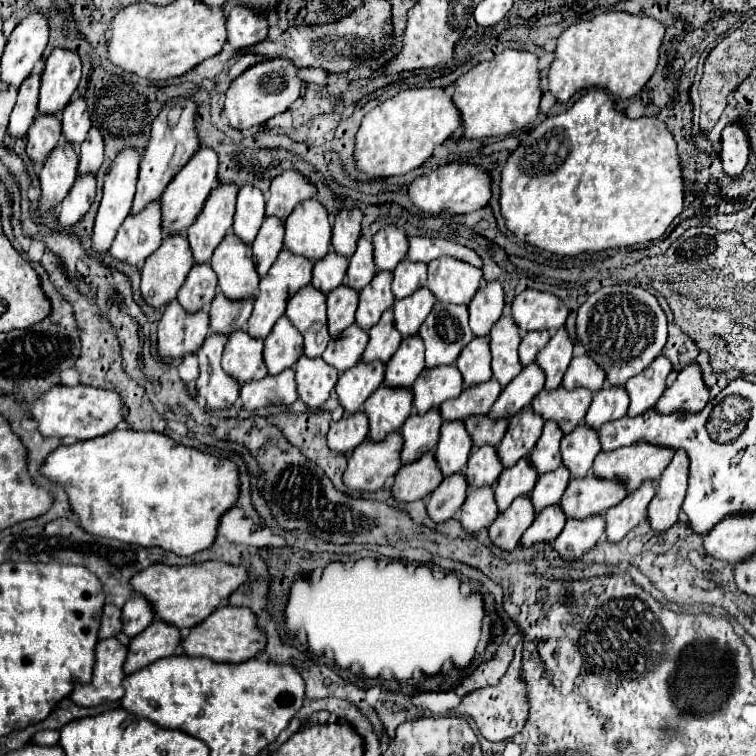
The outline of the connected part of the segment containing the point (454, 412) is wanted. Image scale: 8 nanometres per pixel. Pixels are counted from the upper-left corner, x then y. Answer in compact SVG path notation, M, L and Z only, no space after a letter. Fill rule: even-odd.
M495 379L463 389L463 393L457 399L441 403L441 417L445 421L463 421L469 415L487 415L491 405L497 401L499 393L501 385L495 383Z

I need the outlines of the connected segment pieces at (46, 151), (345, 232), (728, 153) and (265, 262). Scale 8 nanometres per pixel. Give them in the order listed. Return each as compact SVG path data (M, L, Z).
M37 115L27 133L27 155L35 167L49 159L61 139L61 121L55 115Z
M359 209L341 211L337 215L333 237L331 237L331 247L337 255L343 255L347 259L353 255L357 241L361 237L361 219L363 219L363 213Z
M731 123L723 129L719 157L723 163L723 171L729 177L735 179L737 175L743 173L747 165L747 157L749 157L749 139L741 123Z
M267 217L259 229L257 239L253 241L253 261L259 277L265 277L271 269L271 263L277 259L279 251L283 249L283 233L285 227L281 219Z

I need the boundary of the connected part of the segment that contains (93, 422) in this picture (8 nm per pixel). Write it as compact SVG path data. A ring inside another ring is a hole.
M57 385L37 397L33 403L27 403L27 411L37 421L37 431L43 437L61 437L61 439L93 439L113 431L121 421L121 397L115 391L105 391L89 385Z

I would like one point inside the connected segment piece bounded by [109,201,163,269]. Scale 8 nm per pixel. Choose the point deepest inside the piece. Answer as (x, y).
(140, 235)

